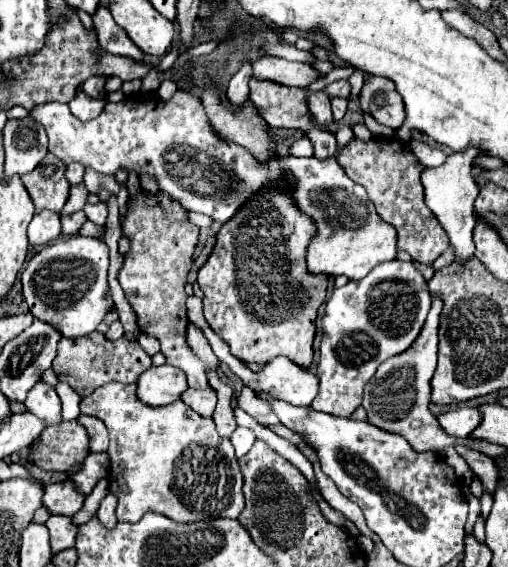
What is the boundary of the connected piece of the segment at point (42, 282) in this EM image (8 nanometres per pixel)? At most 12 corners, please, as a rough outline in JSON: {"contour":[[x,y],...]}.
{"contour":[[70,236],[22,274],[34,318],[66,338],[112,308],[108,246]]}

